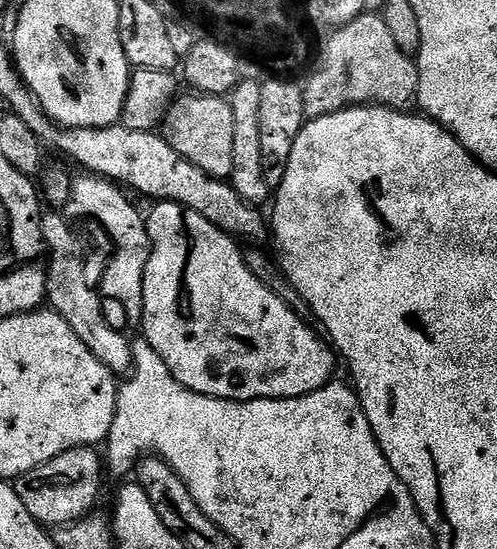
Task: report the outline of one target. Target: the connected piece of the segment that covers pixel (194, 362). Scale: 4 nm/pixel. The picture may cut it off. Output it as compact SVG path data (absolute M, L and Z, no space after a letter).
M158 201L151 207L154 208L148 211L146 220L146 228L150 234L150 256L148 257L148 265L144 269L144 309L142 310L140 330L146 334L146 343L154 350L151 352L157 358L162 359L164 365L168 365L172 377L176 377L176 381L180 381L180 385L184 385L188 390L201 395L210 395L213 399L231 399L237 403L247 403L253 399L295 399L296 397L304 397L308 393L319 391L321 387L331 382L330 370L334 367L334 359L336 360L331 344L321 334L318 336L309 327L308 324L310 323L305 318L290 309L280 297L276 297L271 289L266 289L252 275L245 267L245 261L242 259L243 252L240 250L239 244L231 236L216 225L212 225L212 221L200 217L200 213L188 211L185 207L175 203Z

